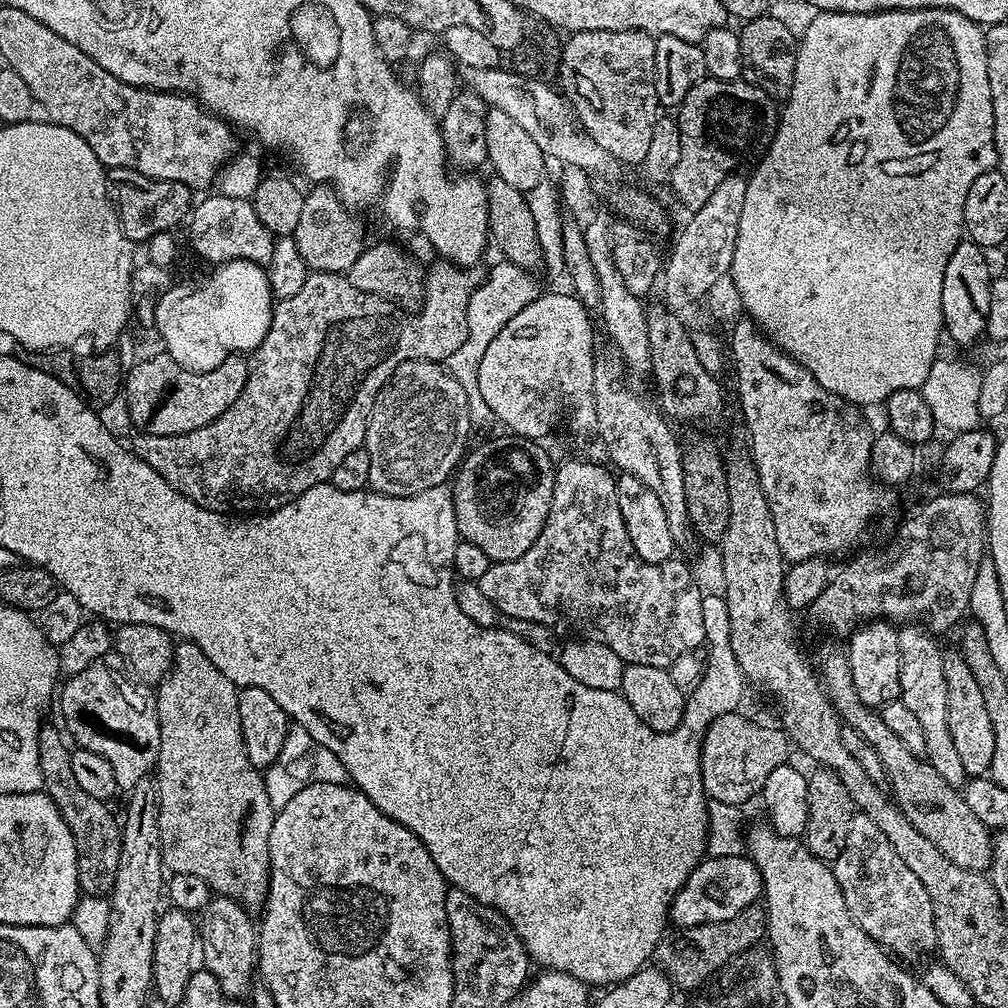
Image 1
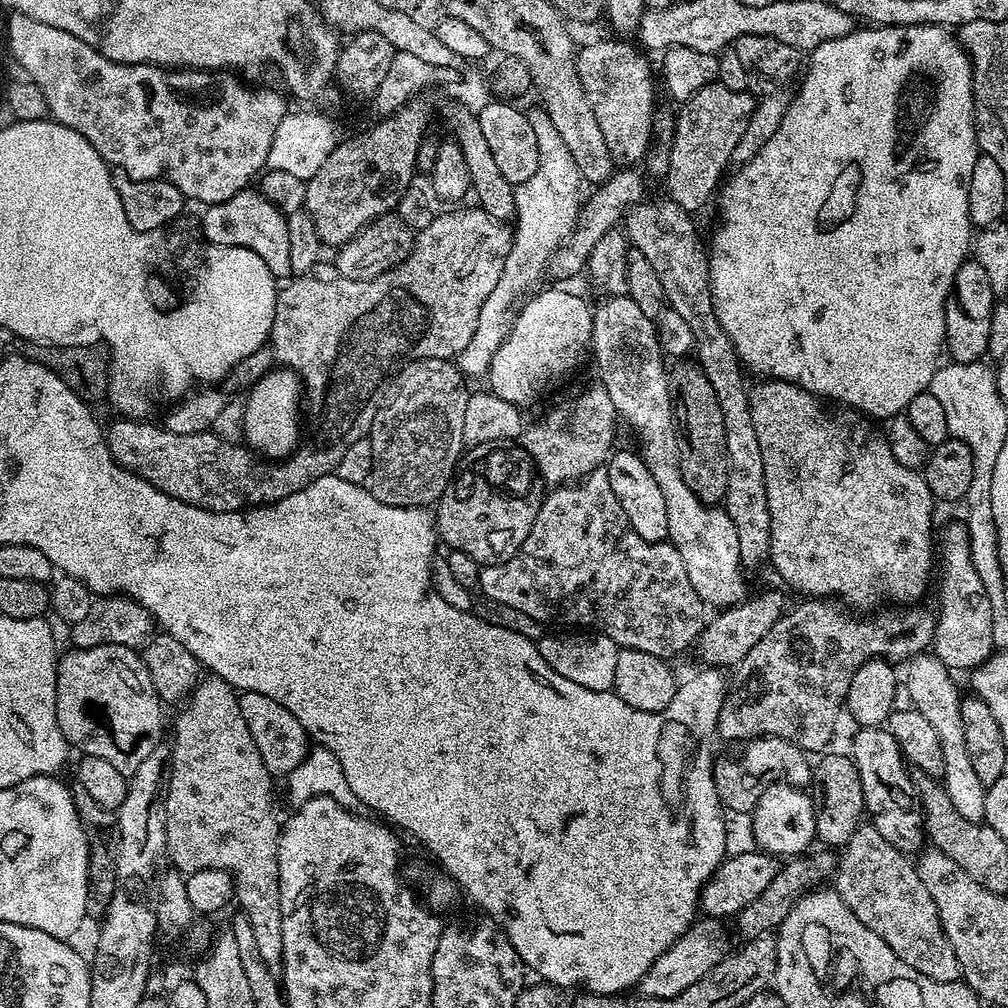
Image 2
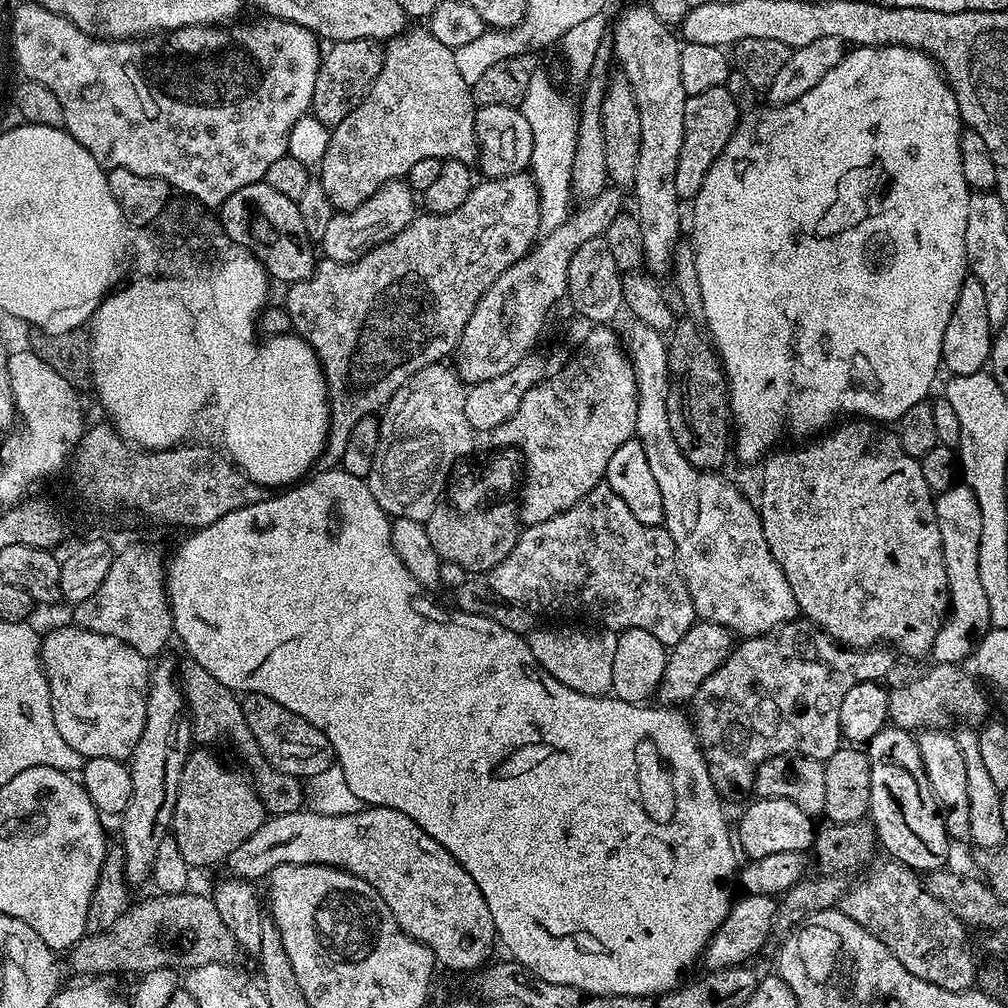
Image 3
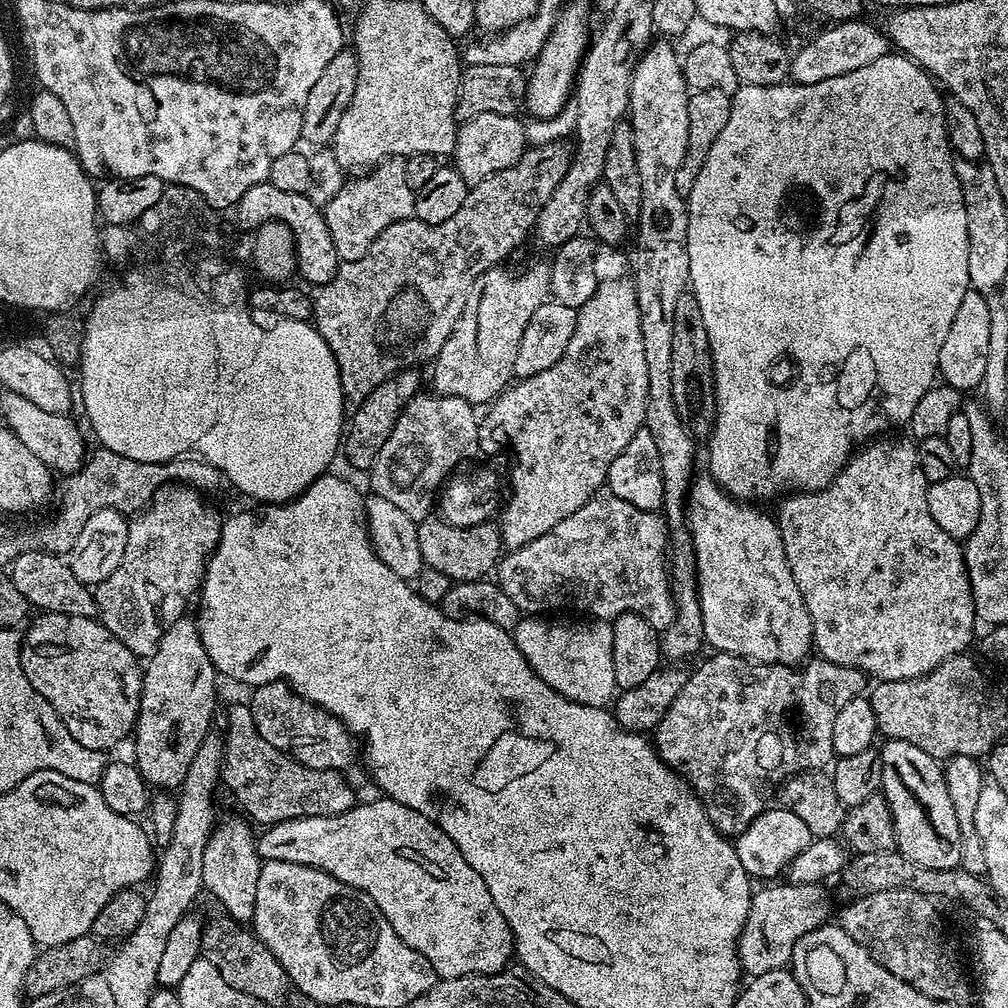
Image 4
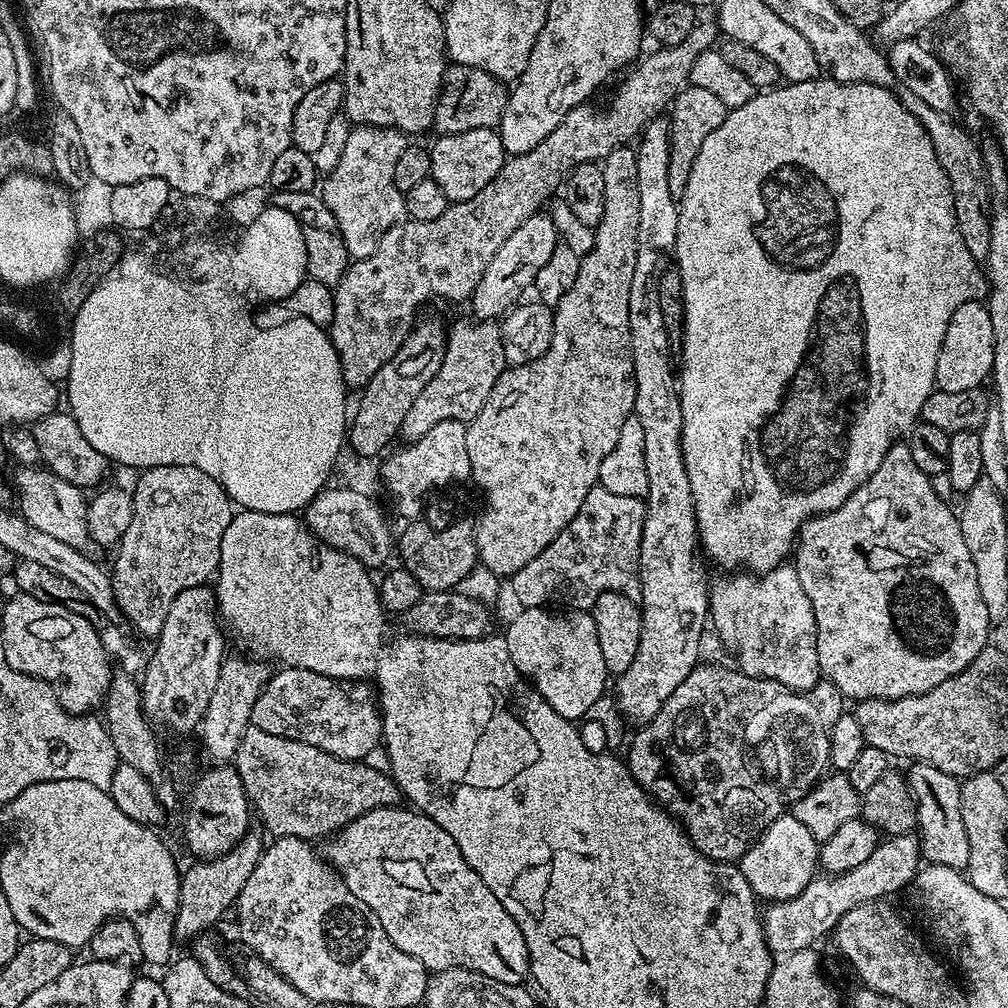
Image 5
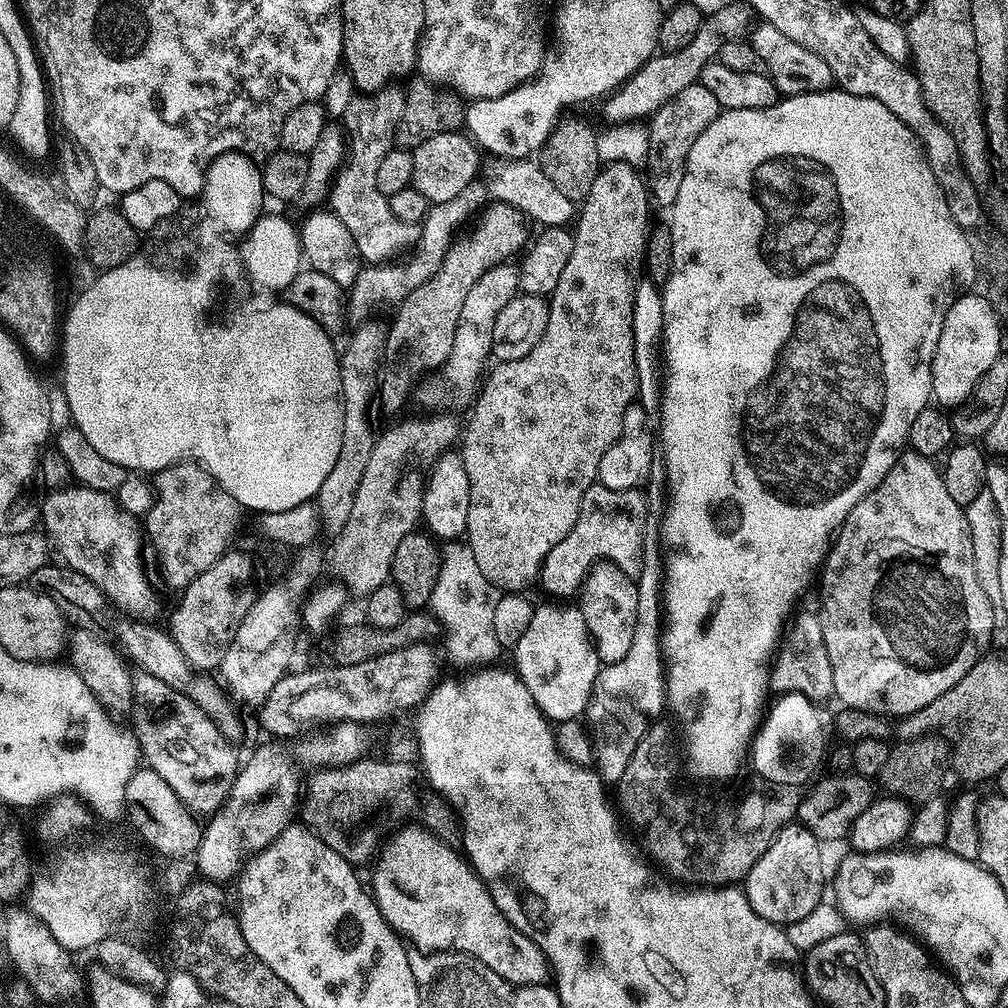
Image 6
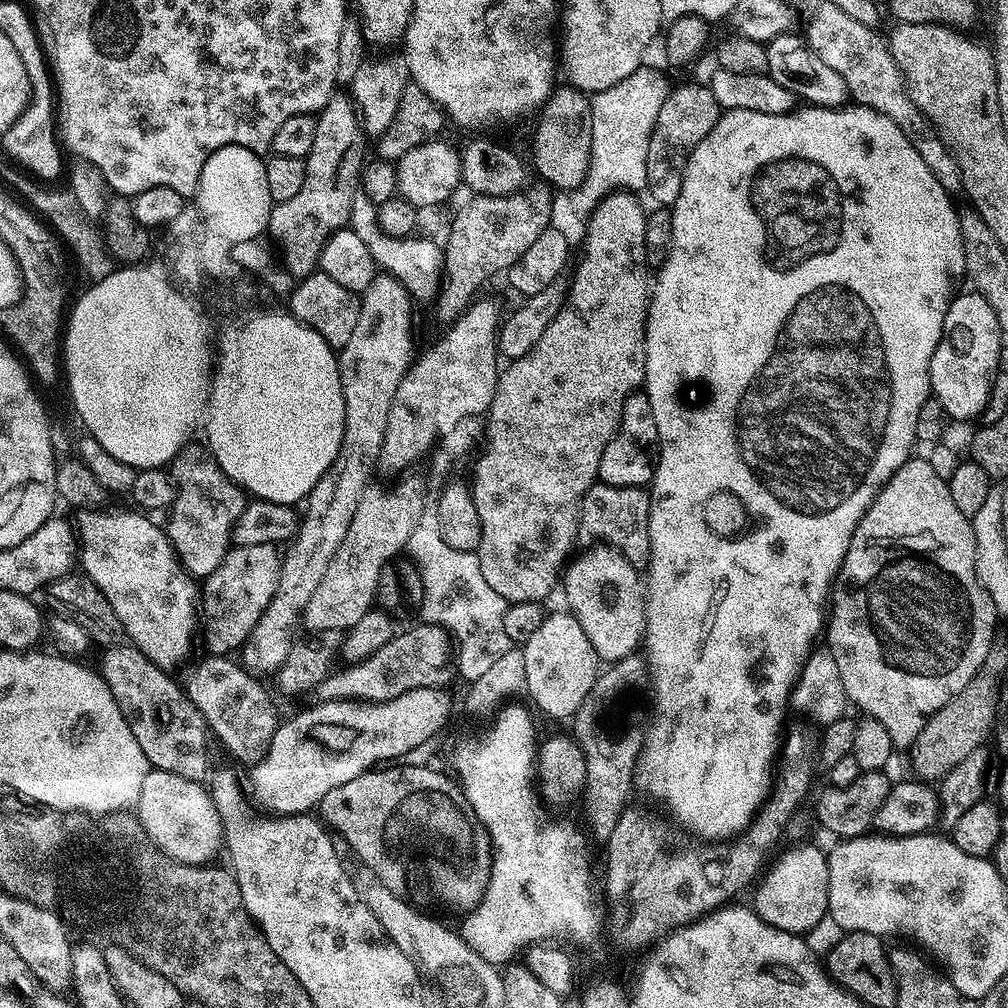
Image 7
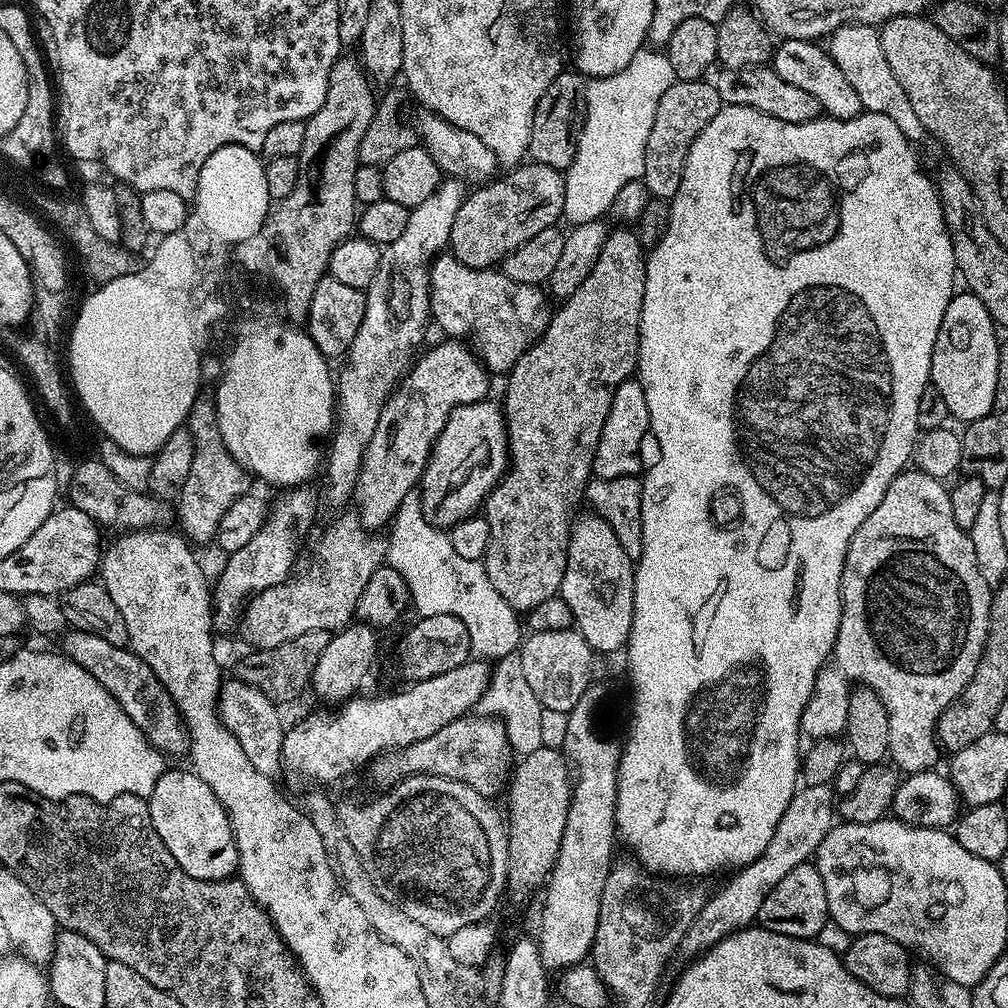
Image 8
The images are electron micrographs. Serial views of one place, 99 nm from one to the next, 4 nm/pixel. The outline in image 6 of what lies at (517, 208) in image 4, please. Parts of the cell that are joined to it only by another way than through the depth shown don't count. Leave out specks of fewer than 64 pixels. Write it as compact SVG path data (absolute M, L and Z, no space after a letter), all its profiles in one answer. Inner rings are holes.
M734 2L730 6L722 6L722 10L707 13L700 21L698 34L694 34L694 39L687 46L682 46L682 50L677 52L661 51L653 56L603 101L604 116L609 120L607 123L621 126L650 118L666 102L670 102L674 94L697 83L704 67L719 57L722 46L730 46L730 42L744 40L749 35L748 16L750 9L744 2ZM468 192L458 194L458 198L450 198L450 202L433 204L429 207L428 217L420 225L420 236L416 243L411 245L409 254L405 260L402 258L393 259L391 262L381 262L379 264L368 264L361 267L358 278L353 282L350 291L346 296L346 312L358 322L367 321L367 316L376 316L379 312L384 312L391 306L398 306L422 282L434 278L434 274L440 271L448 252L453 248L454 241L458 234L456 231L468 220Z

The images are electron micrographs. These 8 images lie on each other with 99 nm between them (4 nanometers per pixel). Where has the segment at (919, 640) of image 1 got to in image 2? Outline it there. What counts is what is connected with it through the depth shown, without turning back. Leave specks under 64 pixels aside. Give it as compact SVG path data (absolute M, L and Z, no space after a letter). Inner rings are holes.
M921 654L907 661L908 696L911 707L916 708L934 726L938 733L938 742L942 742L942 762L944 775L942 785L953 803L953 810L972 823L984 820L986 810L986 785L978 779L974 765L970 763L970 754L966 751L966 738L962 735L962 710L960 701L962 692L956 689L952 681L953 673L935 654Z

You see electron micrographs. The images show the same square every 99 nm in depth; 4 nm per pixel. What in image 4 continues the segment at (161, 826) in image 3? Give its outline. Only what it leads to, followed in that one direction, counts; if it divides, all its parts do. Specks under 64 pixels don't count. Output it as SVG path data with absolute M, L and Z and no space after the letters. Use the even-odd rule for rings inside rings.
M181 618L162 634L158 650L142 668L144 685L136 715L134 763L144 783L156 790L176 790L198 754L198 746L210 735L212 711L216 708L218 673L202 646L192 618Z

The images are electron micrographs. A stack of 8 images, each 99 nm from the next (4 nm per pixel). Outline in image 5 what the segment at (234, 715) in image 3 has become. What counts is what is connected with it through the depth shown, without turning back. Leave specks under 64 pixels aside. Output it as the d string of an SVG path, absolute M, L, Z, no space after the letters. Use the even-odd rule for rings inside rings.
M251 726L238 742L234 761L251 811L260 815L269 837L293 836L309 842L335 836L370 810L401 803L402 793L396 781L387 771L379 772L370 765L334 758L334 754L326 754L318 746L306 746L306 742L266 734L266 730Z

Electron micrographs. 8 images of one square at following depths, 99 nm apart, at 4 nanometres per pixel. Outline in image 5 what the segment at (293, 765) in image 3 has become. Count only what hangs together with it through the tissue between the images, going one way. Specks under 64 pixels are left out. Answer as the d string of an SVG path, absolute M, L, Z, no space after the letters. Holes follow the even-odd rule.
M287 666L273 671L264 689L258 694L252 711L251 727L266 730L266 734L284 736L288 740L306 742L306 746L318 746L318 750L326 750L326 754L334 754L334 758L343 760L369 759L368 755L382 744L384 734L384 721L380 714L377 693L373 685L368 682L352 682L335 680L322 674L314 674L314 670L302 670Z

